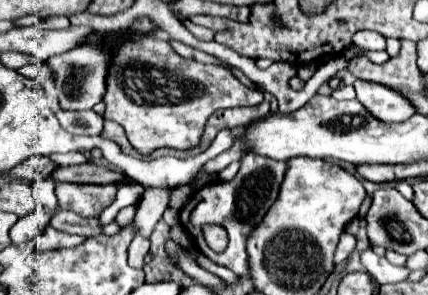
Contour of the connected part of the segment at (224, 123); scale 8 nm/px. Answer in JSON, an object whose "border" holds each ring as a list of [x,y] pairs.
{"border":[[[264,100],[262,104],[258,104],[258,106],[218,110],[218,112],[214,112],[214,114],[208,118],[198,148],[194,148],[194,150],[170,150],[170,154],[172,154],[172,156],[178,156],[178,158],[187,158],[204,152],[220,130],[224,130],[224,128],[234,128],[234,126],[240,126],[240,124],[248,124],[248,120],[256,120],[256,118],[268,114],[268,112],[270,112],[270,104],[268,104],[266,100]]]}

